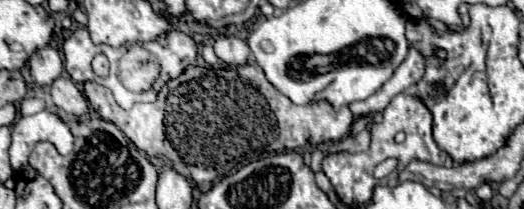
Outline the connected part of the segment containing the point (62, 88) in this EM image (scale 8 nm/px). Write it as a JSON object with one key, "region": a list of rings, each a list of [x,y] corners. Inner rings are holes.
{"region":[[[59,77],[51,85],[51,100],[58,107],[73,114],[73,116],[83,116],[89,112],[87,99],[83,92],[79,91],[76,85],[69,78]],[[85,104],[85,106],[81,106]]]}

